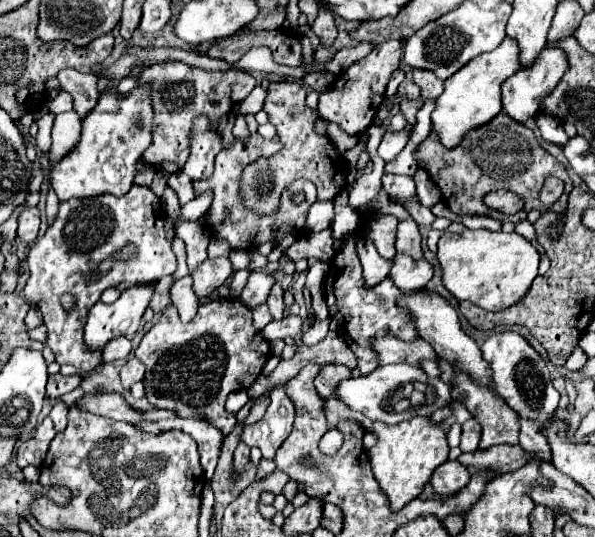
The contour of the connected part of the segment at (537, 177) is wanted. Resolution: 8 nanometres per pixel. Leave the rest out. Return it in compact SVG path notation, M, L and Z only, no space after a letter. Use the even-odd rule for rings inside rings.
M504 113L496 115L490 123L482 125L480 129L470 131L464 137L464 141L456 149L450 149L450 151L444 149L444 145L440 143L436 133L430 133L422 141L418 155L422 157L426 171L430 173L430 177L442 191L444 203L458 215L486 215L486 217L500 219L502 223L506 223L506 221L518 223L518 221L526 219L526 213L530 209L566 213L572 183L570 183L570 177L568 177L564 165L538 145L538 139L532 129L528 129L526 125L518 125L514 119L510 119ZM550 175L564 181L564 195L558 203L554 203L554 207L544 207L540 203L538 195L540 195L540 189L544 187L544 181ZM498 189L508 189L508 191L514 191L516 195L520 195L526 201L524 209L518 211L516 215L500 215L500 213L494 213L490 207L486 207L484 195L490 191L498 191Z

